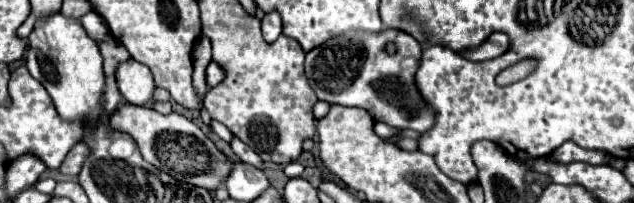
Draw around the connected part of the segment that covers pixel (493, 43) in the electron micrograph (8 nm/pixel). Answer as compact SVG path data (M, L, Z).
M495 32L491 34L479 48L475 50L465 50L463 56L467 60L475 60L475 62L481 62L481 60L493 60L497 56L501 56L503 52L507 52L509 48L509 38L503 34L503 32Z

